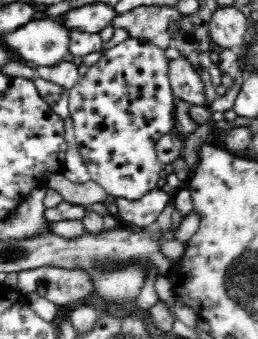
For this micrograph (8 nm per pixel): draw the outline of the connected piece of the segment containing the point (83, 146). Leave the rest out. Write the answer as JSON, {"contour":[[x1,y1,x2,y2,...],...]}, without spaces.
{"contour":[[130,38,114,47,110,47,103,51,100,59,92,65,88,72,84,76,80,76,80,79,69,89,69,115,73,119,73,127,75,128,75,140,82,154,84,163,86,164,88,173,92,180,100,184,106,195,112,195,115,198,121,198,122,200,134,201,142,199,148,192,159,189,158,181,160,181,160,171,163,169,163,165,156,159,154,154,154,143,158,137,162,137,164,133,168,133,175,127,175,113,177,112,178,98,174,95,170,78,169,78,169,63,166,56,164,56,164,50,158,47,155,43,148,41,147,39]]}

